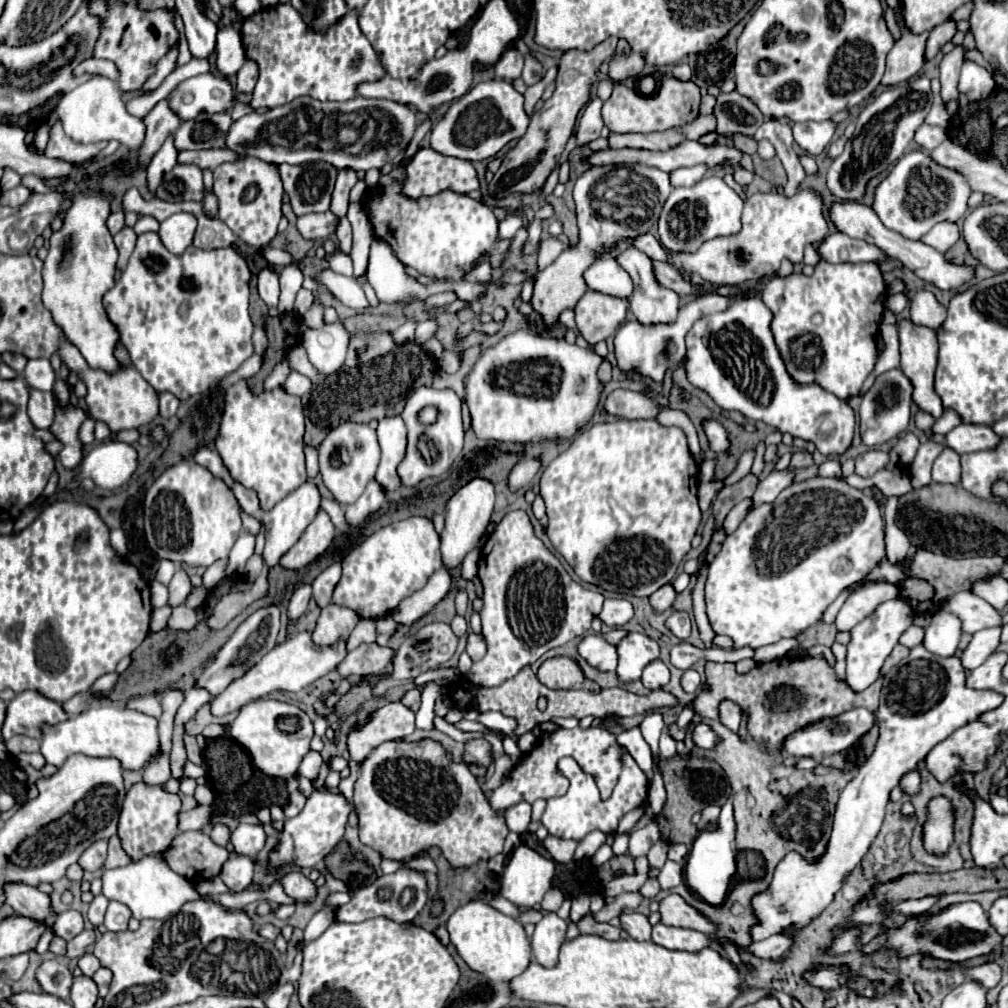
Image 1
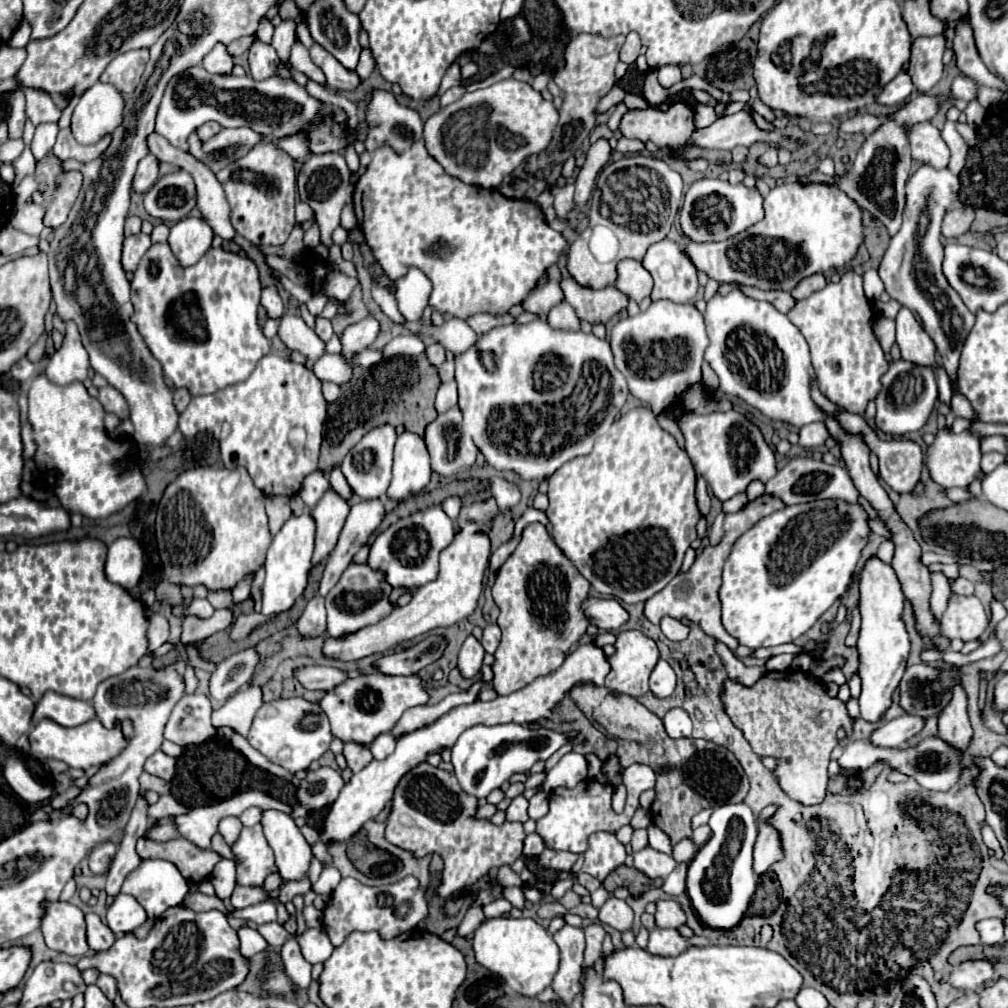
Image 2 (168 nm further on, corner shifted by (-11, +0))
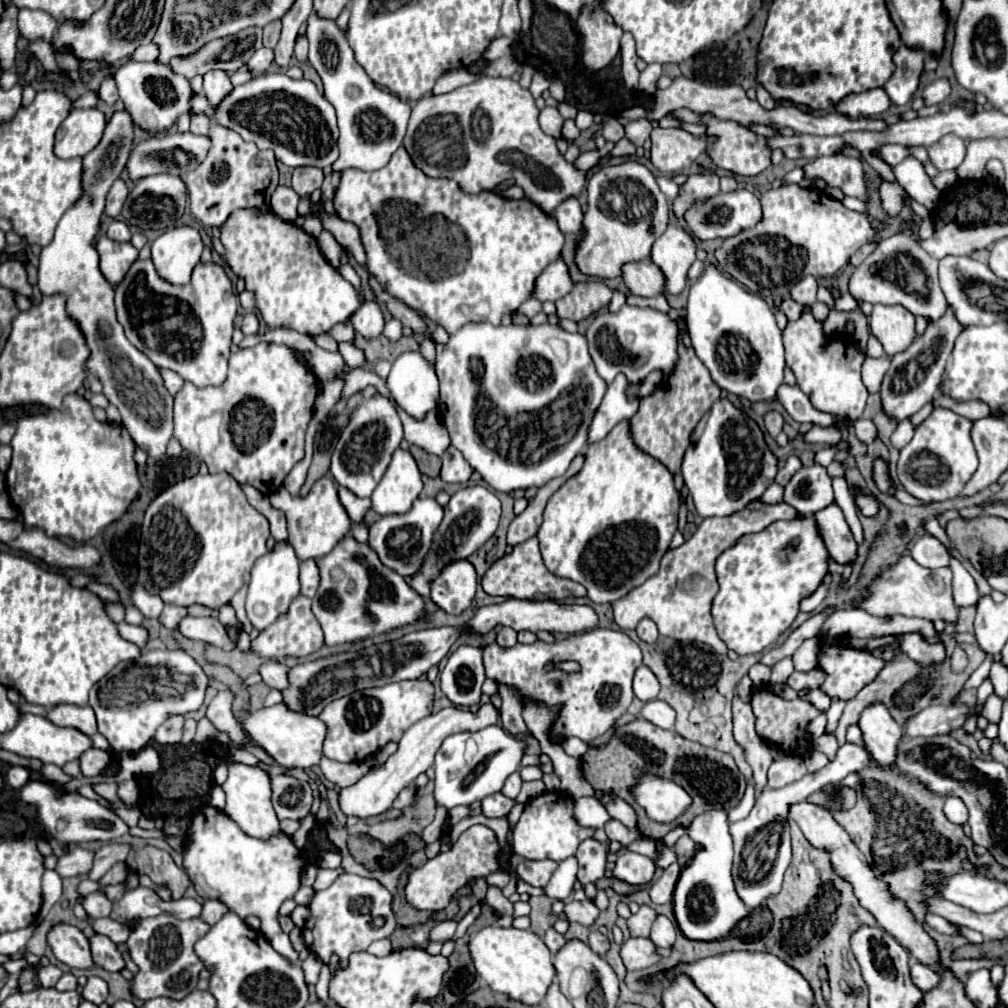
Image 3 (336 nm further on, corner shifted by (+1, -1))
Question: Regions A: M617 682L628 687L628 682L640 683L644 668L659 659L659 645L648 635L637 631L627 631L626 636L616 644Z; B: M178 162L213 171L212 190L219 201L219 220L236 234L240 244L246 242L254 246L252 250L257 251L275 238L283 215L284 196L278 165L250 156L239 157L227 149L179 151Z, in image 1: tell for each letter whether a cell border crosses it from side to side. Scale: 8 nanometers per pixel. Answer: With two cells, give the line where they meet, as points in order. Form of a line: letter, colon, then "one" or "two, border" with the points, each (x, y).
A: one
B: two, border (239, 157), (231, 161), (223, 161), (212, 170)

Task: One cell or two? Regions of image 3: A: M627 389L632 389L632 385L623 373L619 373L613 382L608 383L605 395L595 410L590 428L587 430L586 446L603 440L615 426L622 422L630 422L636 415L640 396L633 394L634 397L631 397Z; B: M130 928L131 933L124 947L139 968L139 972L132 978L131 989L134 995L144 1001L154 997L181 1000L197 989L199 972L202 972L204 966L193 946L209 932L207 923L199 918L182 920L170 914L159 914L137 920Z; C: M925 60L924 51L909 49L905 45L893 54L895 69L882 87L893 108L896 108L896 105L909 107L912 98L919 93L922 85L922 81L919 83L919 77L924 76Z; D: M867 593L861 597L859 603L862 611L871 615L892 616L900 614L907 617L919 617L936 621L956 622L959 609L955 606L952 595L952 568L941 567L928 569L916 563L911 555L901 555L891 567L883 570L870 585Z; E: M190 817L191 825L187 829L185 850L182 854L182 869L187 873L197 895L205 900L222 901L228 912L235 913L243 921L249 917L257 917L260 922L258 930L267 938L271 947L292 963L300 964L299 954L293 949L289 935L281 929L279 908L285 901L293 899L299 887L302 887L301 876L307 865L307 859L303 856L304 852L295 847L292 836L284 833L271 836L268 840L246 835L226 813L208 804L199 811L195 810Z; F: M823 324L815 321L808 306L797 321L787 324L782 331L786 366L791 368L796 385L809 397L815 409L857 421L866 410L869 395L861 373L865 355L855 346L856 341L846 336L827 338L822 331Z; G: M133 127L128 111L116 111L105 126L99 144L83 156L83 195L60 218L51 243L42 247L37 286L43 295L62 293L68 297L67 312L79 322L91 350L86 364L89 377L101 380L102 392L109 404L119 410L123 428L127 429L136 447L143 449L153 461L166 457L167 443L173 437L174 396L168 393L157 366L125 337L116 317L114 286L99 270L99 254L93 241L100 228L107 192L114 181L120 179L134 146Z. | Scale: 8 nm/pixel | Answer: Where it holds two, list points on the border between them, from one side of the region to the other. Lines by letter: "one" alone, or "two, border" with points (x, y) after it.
A: one
B: one
C: one
D: one
E: one
F: one
G: one

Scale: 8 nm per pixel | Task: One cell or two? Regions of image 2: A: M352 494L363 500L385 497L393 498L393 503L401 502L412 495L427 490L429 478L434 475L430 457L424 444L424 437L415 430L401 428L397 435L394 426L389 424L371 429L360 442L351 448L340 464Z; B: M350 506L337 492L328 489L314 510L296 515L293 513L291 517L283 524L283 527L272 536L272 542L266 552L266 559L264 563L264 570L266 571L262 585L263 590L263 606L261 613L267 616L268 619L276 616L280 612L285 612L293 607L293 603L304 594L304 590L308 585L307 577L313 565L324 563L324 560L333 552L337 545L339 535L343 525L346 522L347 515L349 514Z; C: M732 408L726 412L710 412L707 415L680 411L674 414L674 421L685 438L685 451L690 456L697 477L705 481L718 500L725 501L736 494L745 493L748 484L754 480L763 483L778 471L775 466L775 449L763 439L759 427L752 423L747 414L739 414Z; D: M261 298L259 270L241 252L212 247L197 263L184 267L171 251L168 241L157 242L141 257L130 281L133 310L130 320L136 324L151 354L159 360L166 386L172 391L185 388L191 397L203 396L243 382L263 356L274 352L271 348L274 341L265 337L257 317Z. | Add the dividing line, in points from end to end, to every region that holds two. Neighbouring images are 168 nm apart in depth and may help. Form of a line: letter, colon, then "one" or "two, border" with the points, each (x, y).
A: two, border (397, 435), (393, 444), (391, 479), (385, 496)
B: two, border (310, 511), (310, 516), (315, 523), (315, 537), (311, 554), (312, 565)
C: one
D: one

